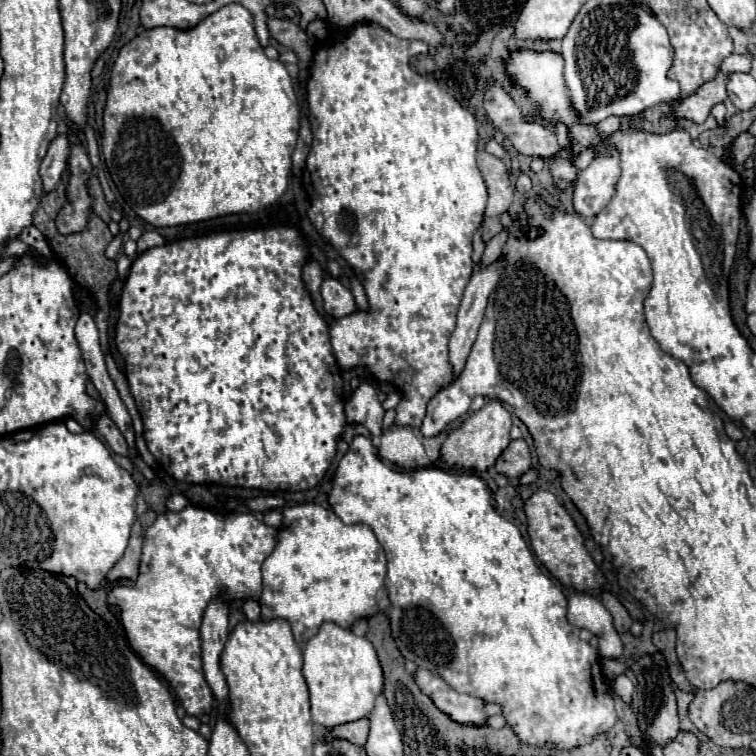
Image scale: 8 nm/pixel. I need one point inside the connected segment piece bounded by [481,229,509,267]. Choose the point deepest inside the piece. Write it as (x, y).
(495, 246)

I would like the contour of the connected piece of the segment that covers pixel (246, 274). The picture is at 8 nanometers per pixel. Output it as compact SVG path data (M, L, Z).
M291 227L257 229L257 231L223 231L207 237L191 237L147 249L133 261L121 295L121 315L117 321L115 343L125 359L125 375L137 411L143 419L145 441L163 469L185 483L219 483L229 487L247 487L261 491L305 491L315 487L329 469L337 441L343 435L347 419L343 415L343 381L341 369L333 357L329 327L311 307L311 297L301 279L301 267L307 261L307 247Z

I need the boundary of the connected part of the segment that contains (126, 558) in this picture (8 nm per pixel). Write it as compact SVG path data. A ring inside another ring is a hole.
M129 541L127 551L123 555L123 559L107 573L109 581L115 579L137 579L139 575L139 559L141 559L141 541Z

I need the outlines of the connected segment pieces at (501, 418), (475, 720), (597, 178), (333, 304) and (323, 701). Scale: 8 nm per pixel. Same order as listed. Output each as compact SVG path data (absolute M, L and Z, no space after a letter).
M487 401L487 405L475 413L471 413L457 431L451 431L441 447L441 459L447 465L457 465L475 471L487 471L495 465L501 451L511 443L511 413L503 407L501 401Z
M419 669L415 675L415 681L419 689L433 699L433 703L447 713L453 721L459 723L473 723L473 725L485 725L485 711L483 701L465 693L457 693L451 689L441 677L433 675L427 669Z
M615 147L601 149L591 165L579 173L573 191L575 213L581 217L595 217L615 195L619 175L619 151L615 151Z
M333 277L325 279L321 285L321 297L323 297L323 307L331 317L343 317L357 309L351 291L339 279Z
M323 623L317 635L305 645L303 657L303 677L309 687L311 715L317 725L331 729L367 717L373 711L375 699L383 693L383 669L369 639L337 623Z

